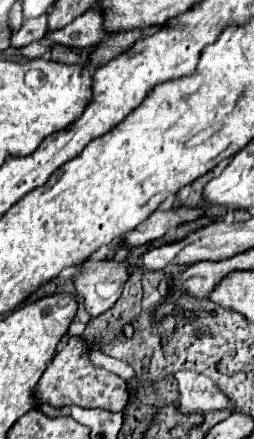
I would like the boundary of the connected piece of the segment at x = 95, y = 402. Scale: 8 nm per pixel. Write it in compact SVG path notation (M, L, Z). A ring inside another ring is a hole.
M72 336L68 344L54 356L38 384L34 386L34 400L36 408L40 406L52 406L52 408L64 408L64 406L82 406L82 408L104 408L110 412L122 412L128 404L128 386L124 380L120 380L116 374L104 372L100 368L94 368L88 360L88 348L78 336Z

